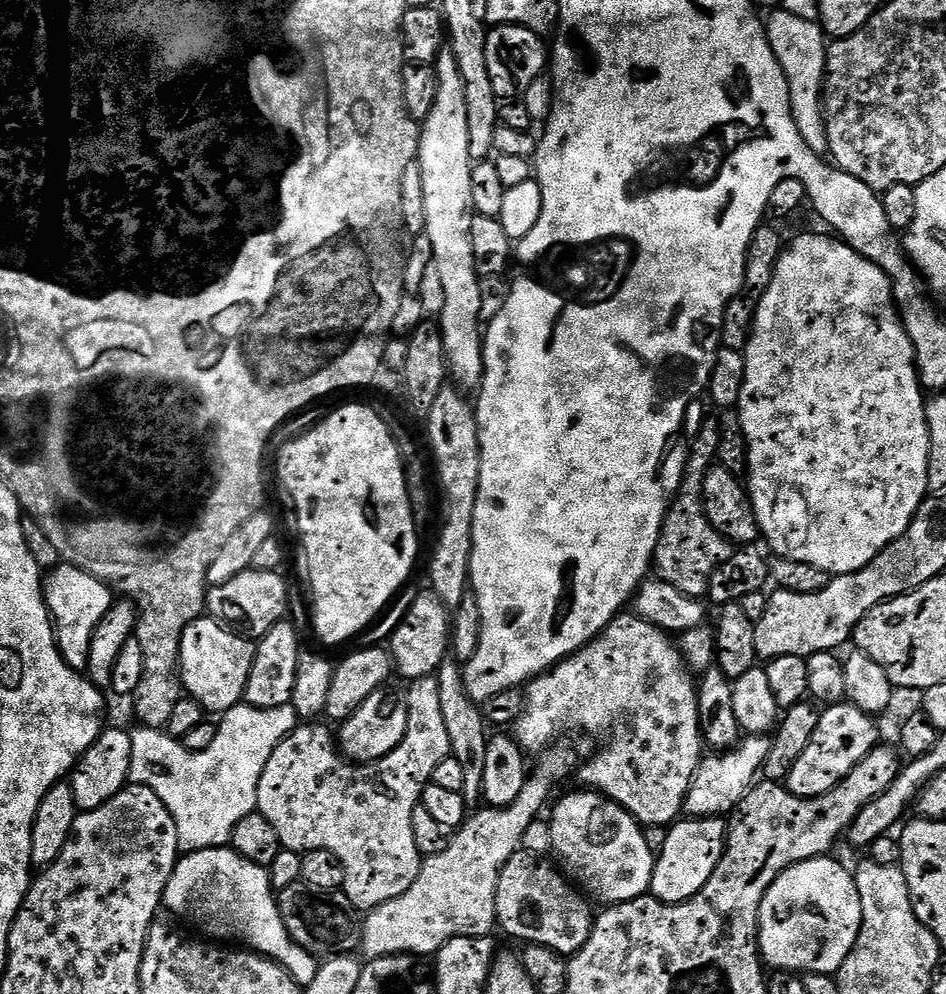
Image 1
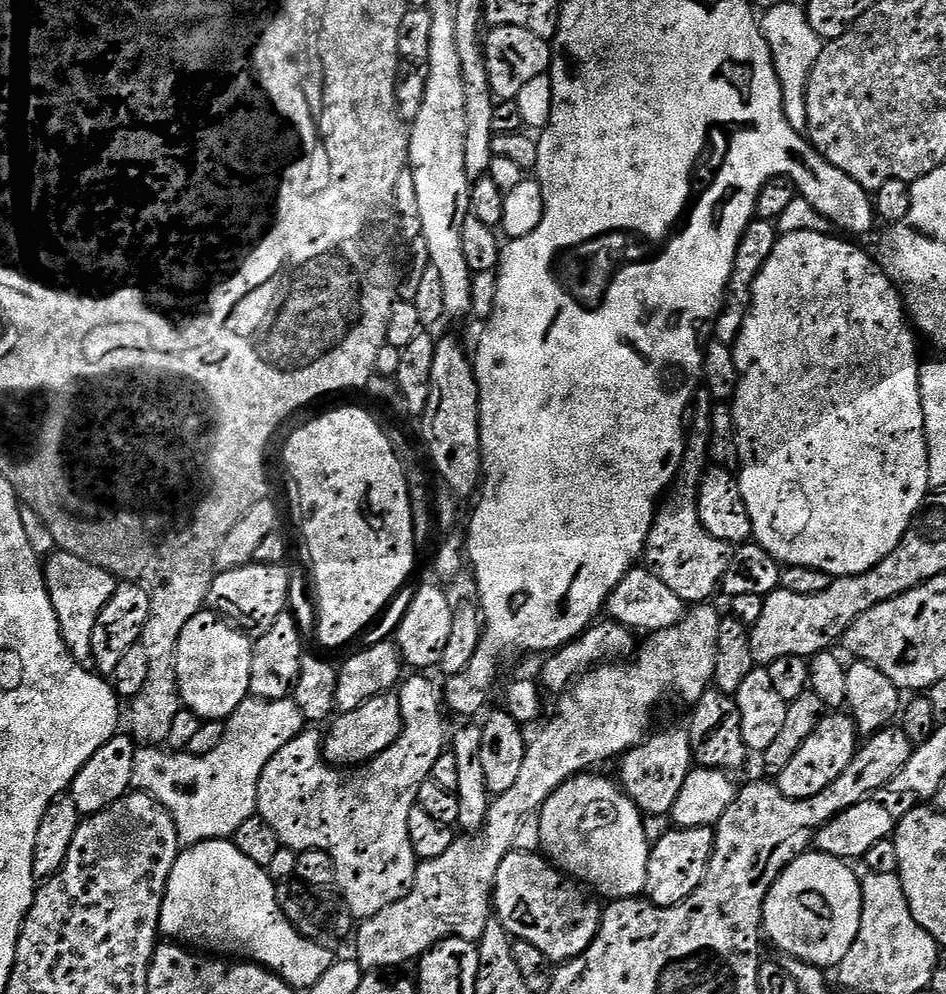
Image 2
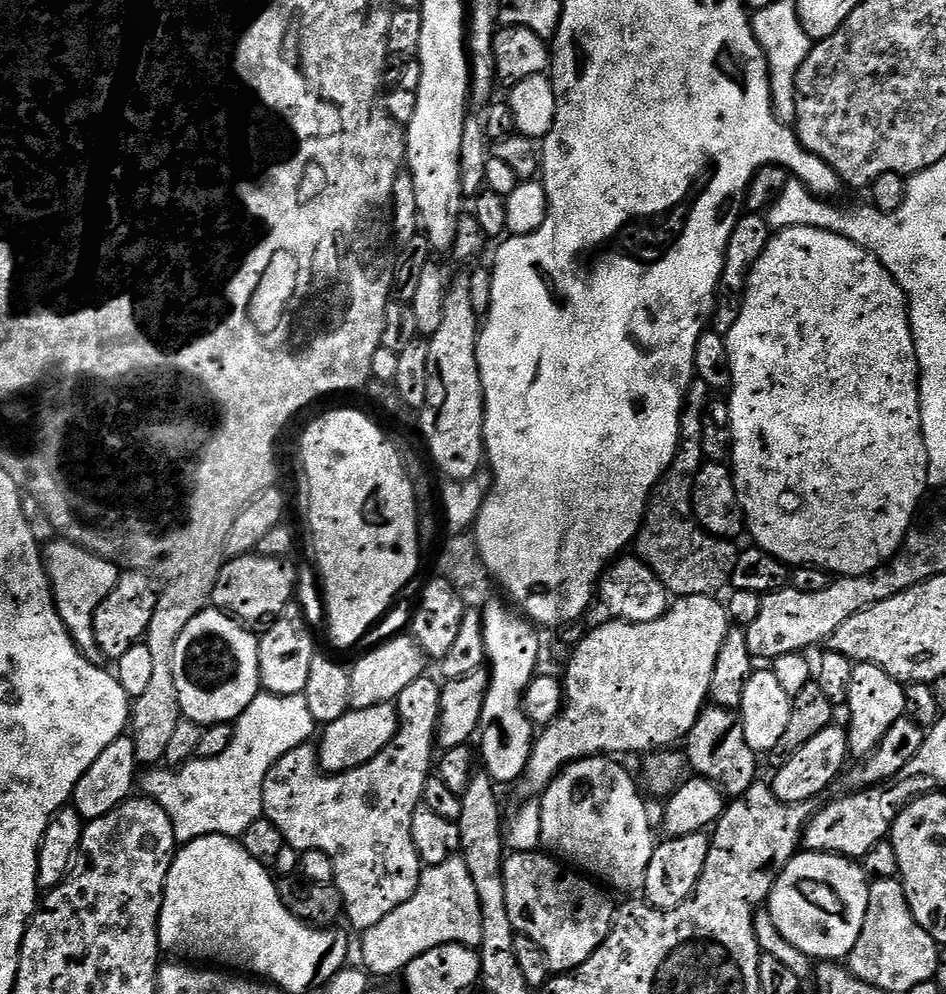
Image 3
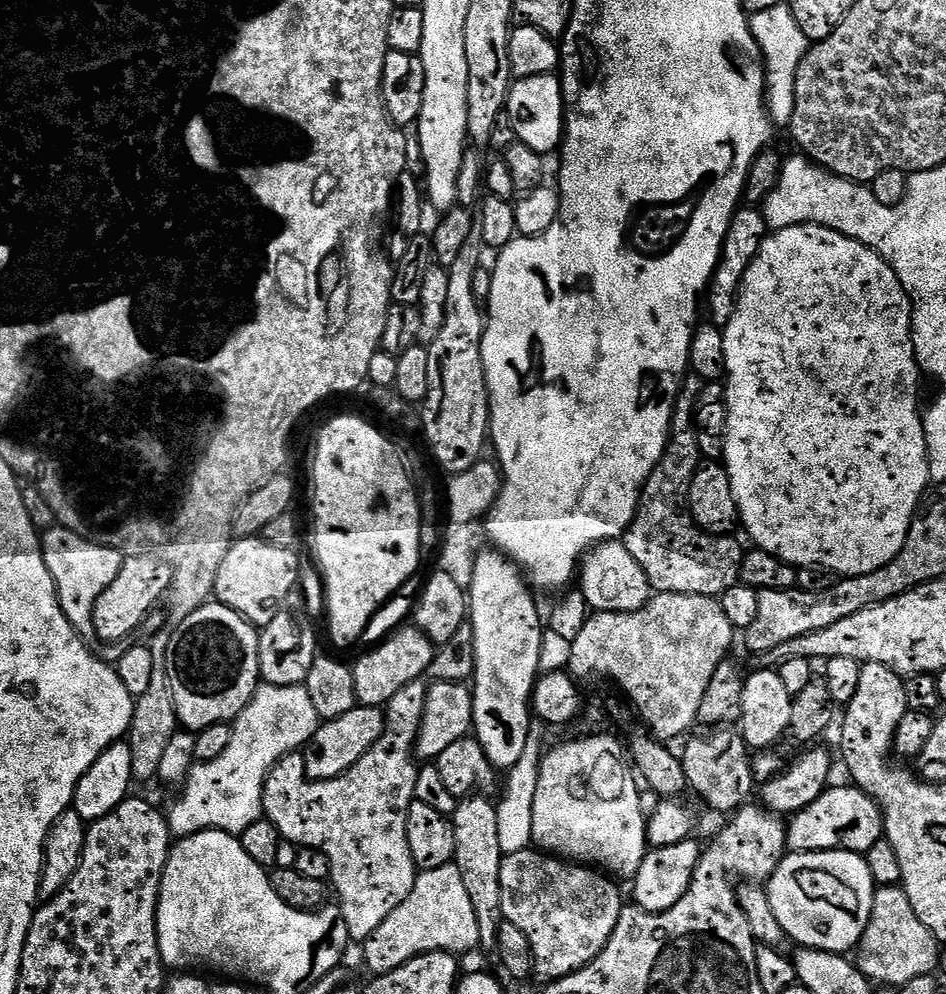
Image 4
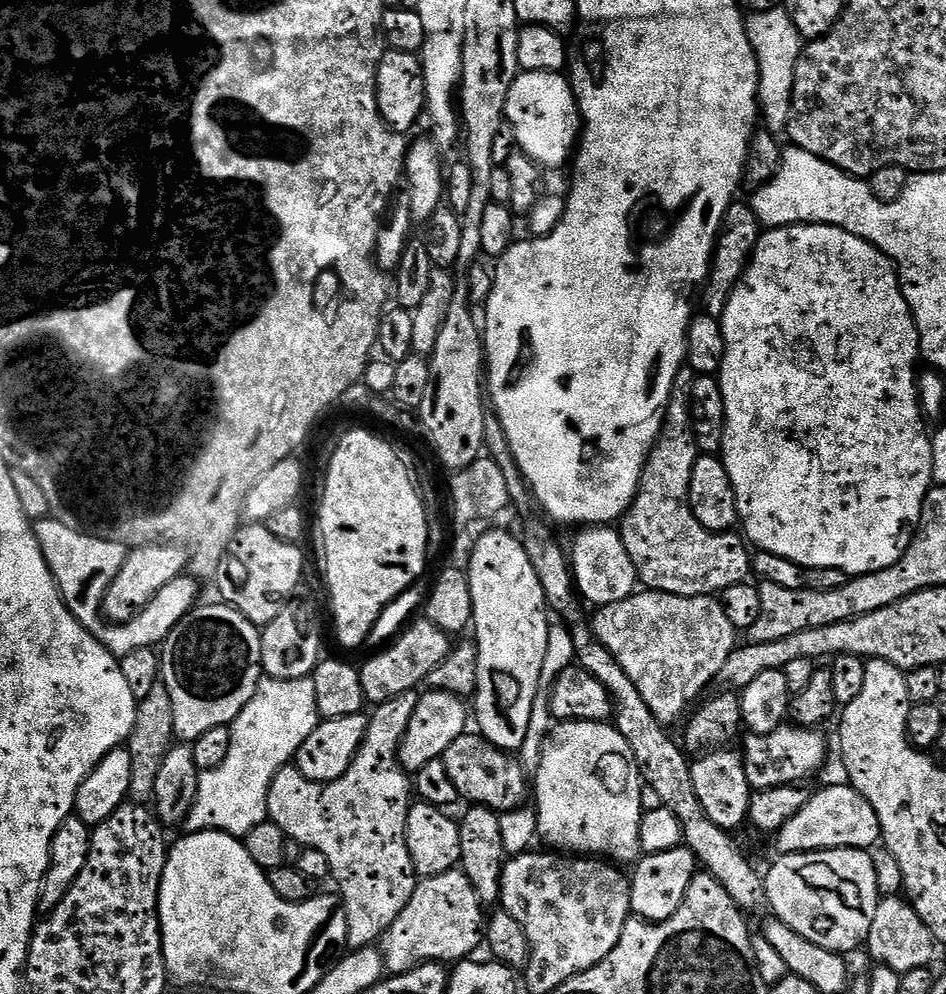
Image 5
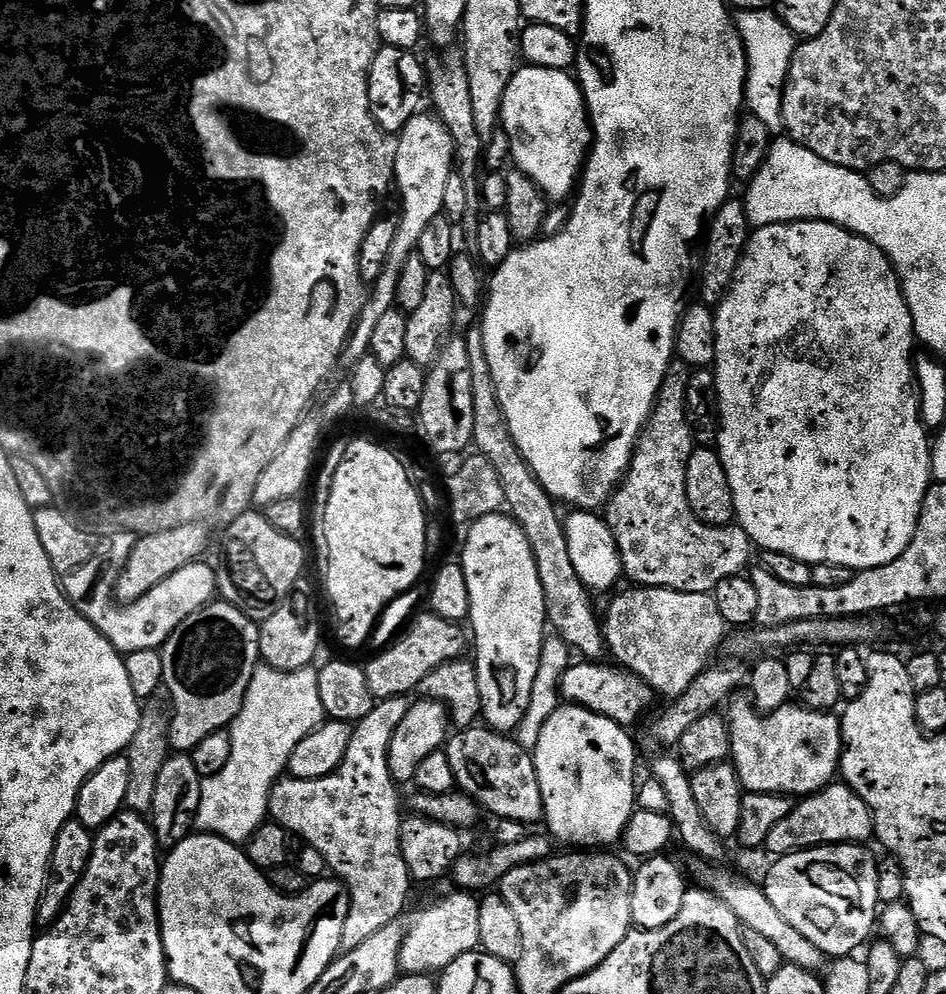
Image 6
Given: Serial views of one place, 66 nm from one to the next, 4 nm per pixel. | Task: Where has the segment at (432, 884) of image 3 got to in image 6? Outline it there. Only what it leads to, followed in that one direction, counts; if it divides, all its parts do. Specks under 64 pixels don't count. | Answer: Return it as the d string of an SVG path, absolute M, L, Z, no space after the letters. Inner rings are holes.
M452 890L449 896L422 909L416 921L407 925L400 951L401 969L410 976L439 974L450 966L450 962L462 958L462 954L477 951L480 948L479 909L479 899L468 890Z

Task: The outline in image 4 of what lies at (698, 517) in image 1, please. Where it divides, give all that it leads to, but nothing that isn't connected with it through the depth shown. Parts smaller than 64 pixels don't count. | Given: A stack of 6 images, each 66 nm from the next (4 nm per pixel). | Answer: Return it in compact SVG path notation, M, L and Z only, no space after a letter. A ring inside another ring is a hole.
M685 376L672 415L668 448L646 482L636 516L624 533L622 543L628 547L630 554L634 554L638 566L646 570L648 581L657 593L677 592L720 598L726 590L730 590L730 586L740 583L745 549L740 548L739 542L732 536L709 536L696 525L688 511L690 482L702 463L696 423L696 402L700 398L701 387L699 376Z

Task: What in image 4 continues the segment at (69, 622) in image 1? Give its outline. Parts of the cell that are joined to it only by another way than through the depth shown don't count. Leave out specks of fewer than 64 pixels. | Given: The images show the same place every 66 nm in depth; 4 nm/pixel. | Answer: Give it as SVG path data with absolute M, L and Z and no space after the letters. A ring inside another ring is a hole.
M63 526L47 529L41 535L40 549L46 562L46 570L50 570L50 578L54 578L56 583L58 602L66 618L83 640L95 641L95 603L102 597L102 592L114 582L114 578L118 578L126 559L125 553L119 552L117 548L104 548L102 544L84 540L81 536L73 536Z

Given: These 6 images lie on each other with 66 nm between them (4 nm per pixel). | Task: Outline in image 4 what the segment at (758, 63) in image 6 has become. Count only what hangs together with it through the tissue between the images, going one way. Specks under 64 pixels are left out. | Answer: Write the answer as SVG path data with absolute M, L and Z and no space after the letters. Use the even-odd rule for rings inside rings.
M787 3L751 13L750 23L764 61L764 102L768 118L776 126L791 125L794 118L794 82L798 78L798 66L808 52L810 41L806 34L802 34L802 26L798 26L798 18L794 18Z

